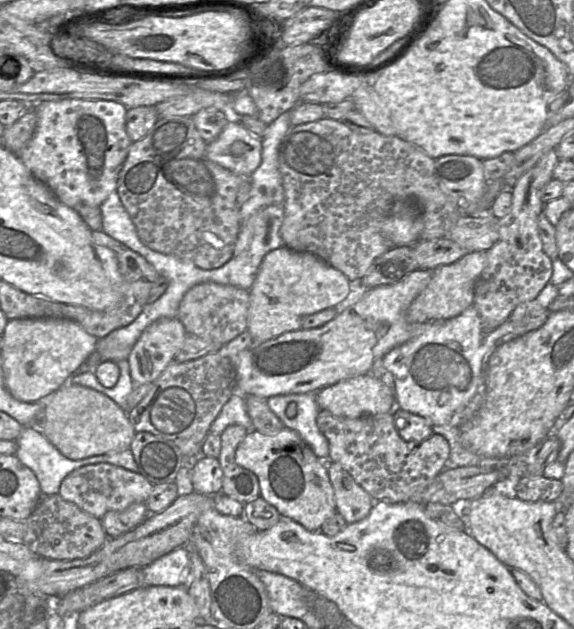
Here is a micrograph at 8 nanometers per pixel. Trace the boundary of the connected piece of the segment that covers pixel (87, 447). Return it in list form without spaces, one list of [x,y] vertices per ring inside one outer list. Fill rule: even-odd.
[[[63,384],[42,413],[40,430],[66,458],[81,460],[130,449],[136,432],[128,413],[106,395],[74,384]]]

